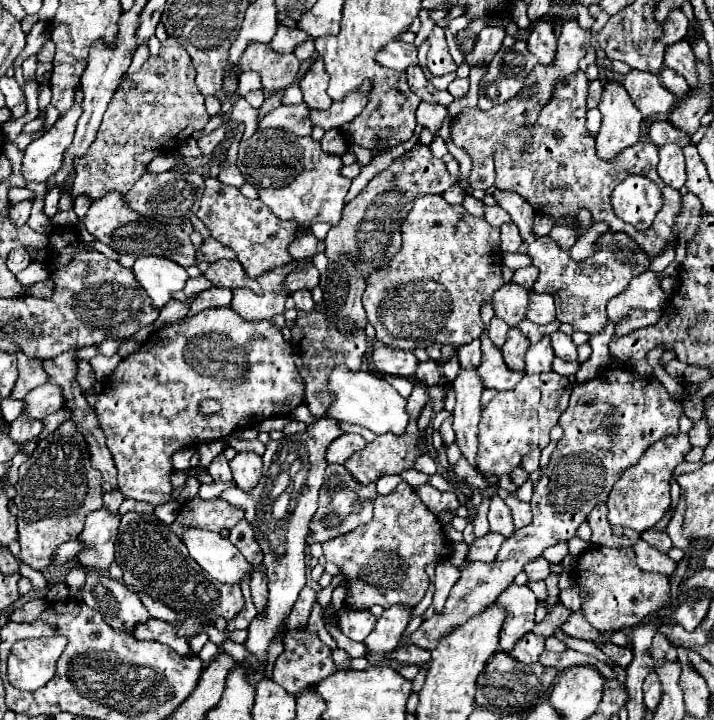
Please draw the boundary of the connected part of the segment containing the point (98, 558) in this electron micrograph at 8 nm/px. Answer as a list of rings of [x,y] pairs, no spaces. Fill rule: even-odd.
[[[106,506],[92,512],[86,518],[80,542],[86,544],[86,550],[78,554],[76,564],[88,570],[108,570],[114,560],[114,540],[118,534],[120,514],[108,512]]]

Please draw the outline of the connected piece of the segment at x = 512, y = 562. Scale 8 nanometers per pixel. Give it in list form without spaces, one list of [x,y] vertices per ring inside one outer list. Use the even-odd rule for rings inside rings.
[[[608,368],[594,380],[574,384],[570,406],[558,422],[564,428],[564,436],[558,440],[548,466],[540,470],[540,478],[534,482],[534,494],[530,500],[534,514],[532,524],[516,530],[514,536],[502,544],[494,562],[464,562],[460,566],[460,580],[452,588],[444,612],[424,620],[410,636],[412,644],[424,650],[434,650],[442,636],[494,604],[498,594],[514,582],[526,562],[542,556],[548,546],[568,542],[590,510],[608,500],[616,478],[620,478],[628,466],[636,464],[648,446],[664,436],[680,432],[680,416],[682,404],[672,400],[654,376],[640,378],[630,370]]]

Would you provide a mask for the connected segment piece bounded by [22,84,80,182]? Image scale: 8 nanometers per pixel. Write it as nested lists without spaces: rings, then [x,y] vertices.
[[[80,84],[76,86],[76,92],[78,94],[72,110],[62,114],[42,138],[34,140],[26,148],[22,158],[24,182],[46,182],[56,170],[60,170],[60,158],[64,158],[68,142],[72,142],[72,134],[80,118]]]

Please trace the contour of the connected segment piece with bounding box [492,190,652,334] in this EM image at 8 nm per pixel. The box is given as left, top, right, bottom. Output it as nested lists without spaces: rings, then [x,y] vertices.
[[[494,190],[492,196],[512,216],[512,222],[518,226],[522,240],[528,244],[528,254],[532,256],[532,264],[540,272],[538,282],[534,284],[534,290],[552,294],[560,322],[566,322],[566,324],[574,326],[574,330],[580,330],[586,334],[600,332],[606,326],[606,302],[610,298],[614,298],[616,294],[620,294],[634,276],[646,272],[652,260],[642,250],[638,250],[636,242],[632,242],[626,234],[606,232],[598,240],[598,248],[596,248],[594,256],[590,256],[584,262],[572,262],[572,258],[568,256],[570,252],[558,248],[556,242],[550,240],[550,236],[534,238],[530,234],[534,210],[520,194]]]

